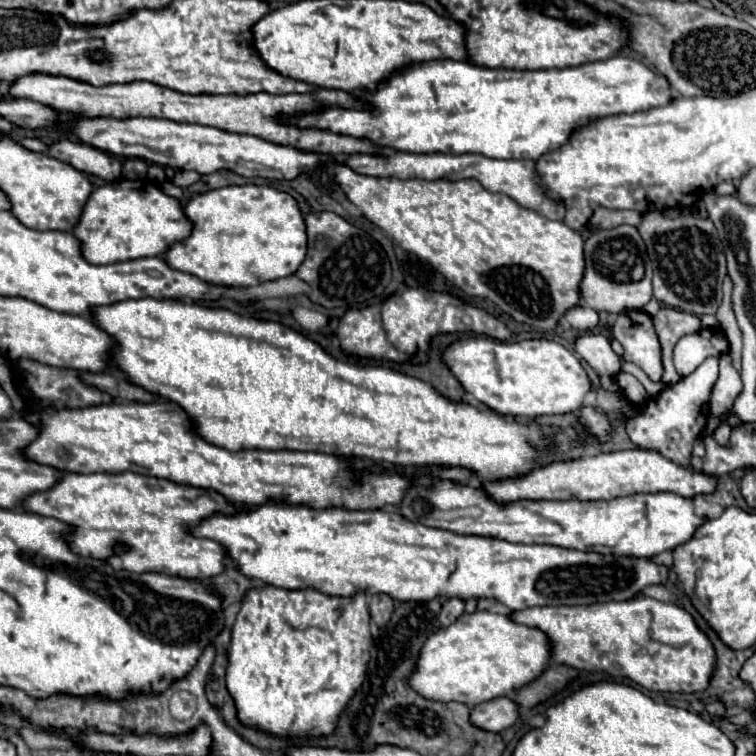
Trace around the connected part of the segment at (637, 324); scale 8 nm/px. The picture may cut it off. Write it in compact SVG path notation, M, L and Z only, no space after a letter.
M626 310L616 316L612 336L624 346L622 360L636 364L652 382L662 382L662 354L652 318L642 310Z

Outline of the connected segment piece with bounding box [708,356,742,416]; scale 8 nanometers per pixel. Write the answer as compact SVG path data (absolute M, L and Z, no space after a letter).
M730 356L720 358L720 378L714 386L714 392L710 396L709 414L718 416L730 408L730 404L736 400L736 396L742 392L742 380L740 374L732 368Z

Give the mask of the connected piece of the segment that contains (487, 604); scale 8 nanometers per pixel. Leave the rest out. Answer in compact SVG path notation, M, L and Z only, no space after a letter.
M482 598L482 600L478 602L478 608L488 612L498 612L498 614L506 614L506 612L508 612L508 610L506 610L506 606L502 606L500 602L490 600L490 598Z

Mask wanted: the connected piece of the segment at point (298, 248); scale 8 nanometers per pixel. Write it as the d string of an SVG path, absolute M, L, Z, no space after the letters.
M226 186L194 196L184 206L186 218L192 222L192 234L180 242L174 242L164 260L170 268L192 274L202 282L216 286L256 286L262 282L292 276L306 256L306 226L298 210L296 200L270 186Z

